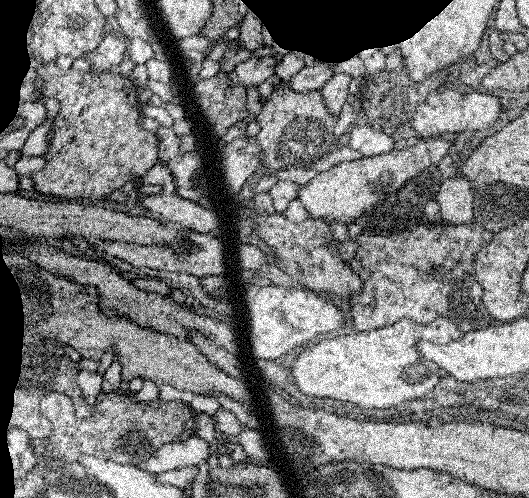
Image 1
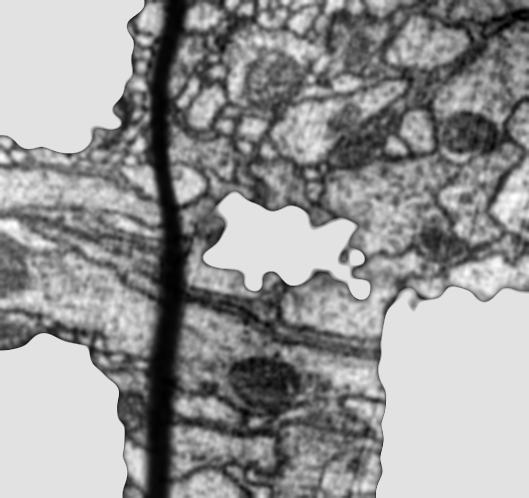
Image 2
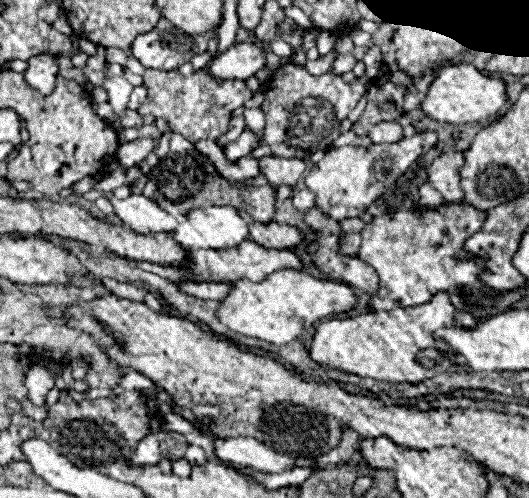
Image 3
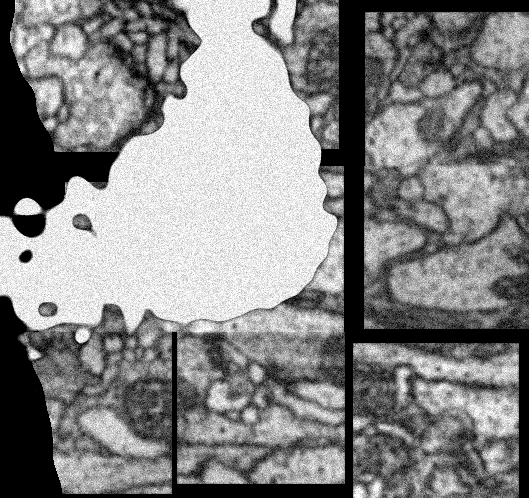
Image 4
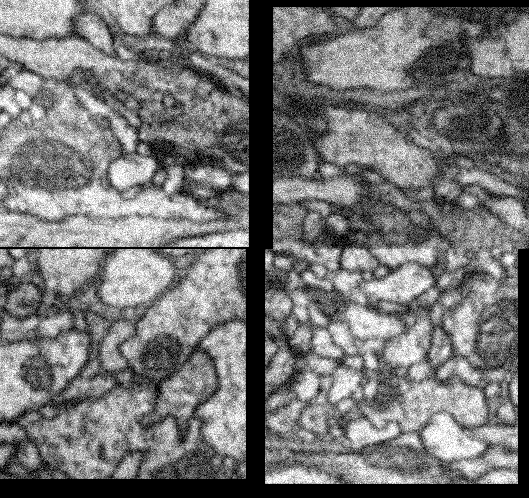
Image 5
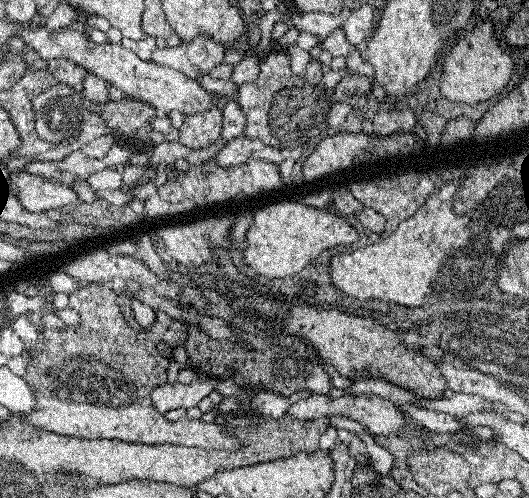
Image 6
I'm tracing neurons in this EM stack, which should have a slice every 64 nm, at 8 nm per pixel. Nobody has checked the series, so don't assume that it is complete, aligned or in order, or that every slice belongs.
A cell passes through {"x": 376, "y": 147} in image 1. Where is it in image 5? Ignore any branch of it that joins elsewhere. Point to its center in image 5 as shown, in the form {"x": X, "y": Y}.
{"x": 51, "y": 327}

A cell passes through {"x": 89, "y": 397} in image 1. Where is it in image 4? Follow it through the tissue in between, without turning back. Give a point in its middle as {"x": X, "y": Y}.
{"x": 93, "y": 357}

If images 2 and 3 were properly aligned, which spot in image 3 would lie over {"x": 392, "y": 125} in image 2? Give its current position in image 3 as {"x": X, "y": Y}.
{"x": 425, "y": 174}

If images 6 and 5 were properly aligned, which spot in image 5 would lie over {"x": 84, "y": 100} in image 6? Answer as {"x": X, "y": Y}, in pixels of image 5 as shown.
{"x": 290, "y": 335}

